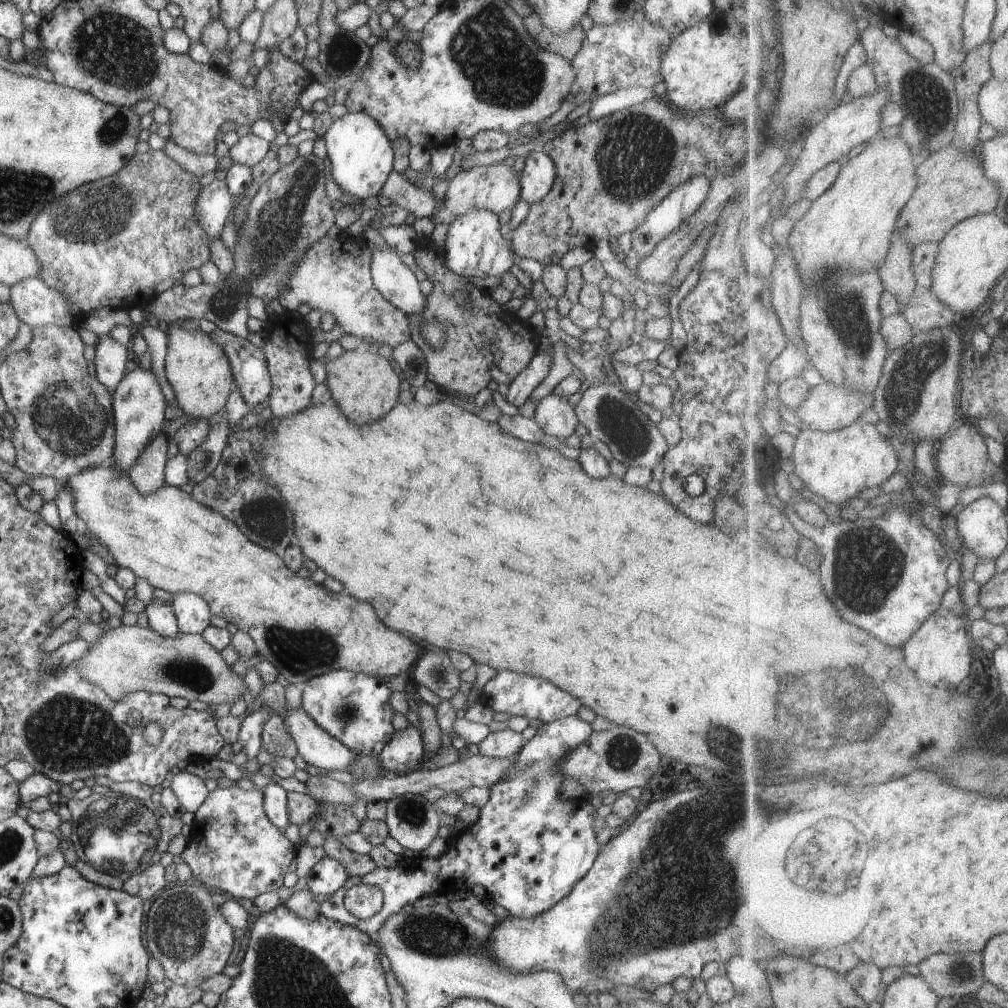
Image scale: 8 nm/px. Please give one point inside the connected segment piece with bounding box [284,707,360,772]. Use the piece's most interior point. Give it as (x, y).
(317, 748)

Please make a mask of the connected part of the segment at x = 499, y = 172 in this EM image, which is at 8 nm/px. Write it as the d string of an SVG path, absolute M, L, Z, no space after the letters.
M505 162L493 166L475 166L462 170L449 181L448 191L443 207L452 214L465 214L472 209L483 209L498 215L504 210L510 210L520 201L520 174Z

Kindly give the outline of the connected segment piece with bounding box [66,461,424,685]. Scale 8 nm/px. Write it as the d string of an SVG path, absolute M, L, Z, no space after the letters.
M109 463L102 464L99 466L91 465L88 470L82 470L80 474L74 474L66 479L66 486L70 490L70 494L74 498L74 512L78 516L80 525L83 526L85 533L90 536L94 536L98 542L100 542L113 556L119 568L123 567L130 570L137 577L146 580L152 589L162 589L166 592L171 592L172 594L178 594L178 592L190 592L200 596L207 604L210 606L210 611L212 615L217 615L223 617L228 621L228 623L234 624L238 631L244 631L252 641L255 643L258 653L272 662L276 669L278 670L279 677L284 683L294 683L296 685L302 684L310 680L310 678L315 678L316 676L321 676L328 674L328 672L334 670L350 670L351 672L356 672L357 674L370 674L370 676L378 676L380 679L391 680L398 675L404 675L409 672L409 668L414 666L420 656L422 656L423 648L420 648L418 644L413 643L406 636L398 634L398 632L392 632L390 628L386 628L374 614L374 608L368 604L368 602L362 602L362 600L356 600L352 596L342 596L342 594L334 594L330 590L326 590L322 584L316 584L312 580L304 580L300 578L298 574L292 574L284 560L266 550L266 548L260 548L251 542L243 533L242 530L238 529L238 526L234 525L234 522L226 520L222 514L216 512L216 510L210 510L206 506L202 506L200 502L192 499L189 492L176 489L174 486L169 486L164 484L160 486L158 490L154 490L152 494L140 494L136 488L134 488L134 482L130 480L128 472L118 472L118 466L116 464Z

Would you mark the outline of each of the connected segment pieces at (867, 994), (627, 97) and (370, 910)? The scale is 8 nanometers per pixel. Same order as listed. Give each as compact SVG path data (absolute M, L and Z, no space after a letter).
M863 962L852 970L847 978L866 1002L872 1004L882 994L882 984L884 984L884 972L882 971L883 969L874 962Z
M632 87L617 90L615 93L598 98L589 111L589 117L592 122L596 122L596 120L600 120L604 116L610 116L610 114L620 112L624 108L642 104L644 100L654 97L656 97L655 91L649 87Z
M370 884L353 885L344 898L346 910L356 919L367 919L376 915L384 904L384 894L378 886Z

